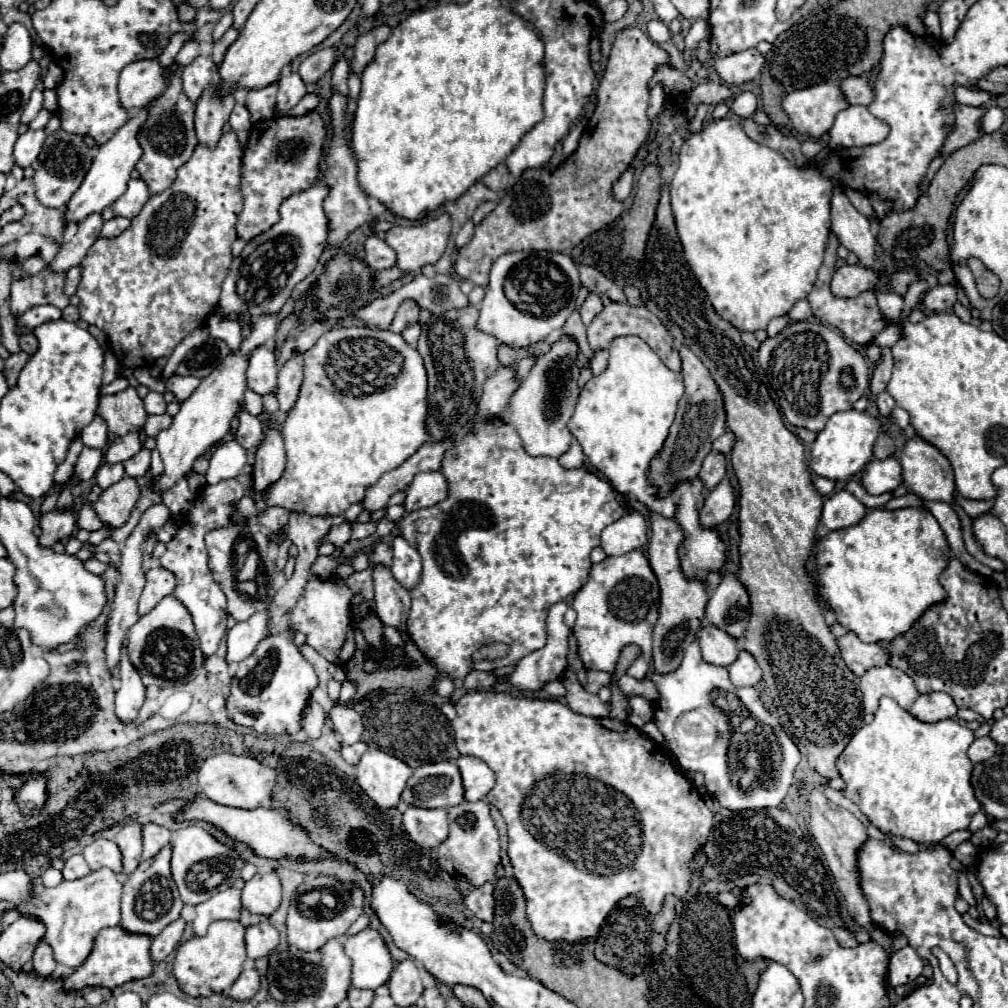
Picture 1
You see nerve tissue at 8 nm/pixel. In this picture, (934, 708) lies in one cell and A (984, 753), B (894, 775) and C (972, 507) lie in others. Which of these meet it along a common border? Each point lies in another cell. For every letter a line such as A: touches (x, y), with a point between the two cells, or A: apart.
A: apart
B: touches (926, 721)
C: apart

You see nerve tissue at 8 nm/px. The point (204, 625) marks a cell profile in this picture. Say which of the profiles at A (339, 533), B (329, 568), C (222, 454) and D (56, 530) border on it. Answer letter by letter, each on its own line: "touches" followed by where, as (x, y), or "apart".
A: apart
B: apart
C: touches (221, 480)
D: apart

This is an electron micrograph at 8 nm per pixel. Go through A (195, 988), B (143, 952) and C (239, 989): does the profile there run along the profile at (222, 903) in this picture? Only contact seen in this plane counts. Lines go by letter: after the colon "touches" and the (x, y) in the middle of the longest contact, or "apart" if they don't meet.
A: touches (211, 923)
B: apart
C: apart

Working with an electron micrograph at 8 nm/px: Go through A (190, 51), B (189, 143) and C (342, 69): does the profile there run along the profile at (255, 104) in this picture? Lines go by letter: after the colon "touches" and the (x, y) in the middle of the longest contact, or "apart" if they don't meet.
A: apart
B: apart
C: apart

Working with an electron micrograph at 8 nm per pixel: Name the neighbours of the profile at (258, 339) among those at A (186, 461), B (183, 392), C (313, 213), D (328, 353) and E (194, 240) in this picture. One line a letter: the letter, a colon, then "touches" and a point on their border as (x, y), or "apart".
A: touches (241, 354)
B: apart
C: touches (265, 314)
D: apart
E: apart

